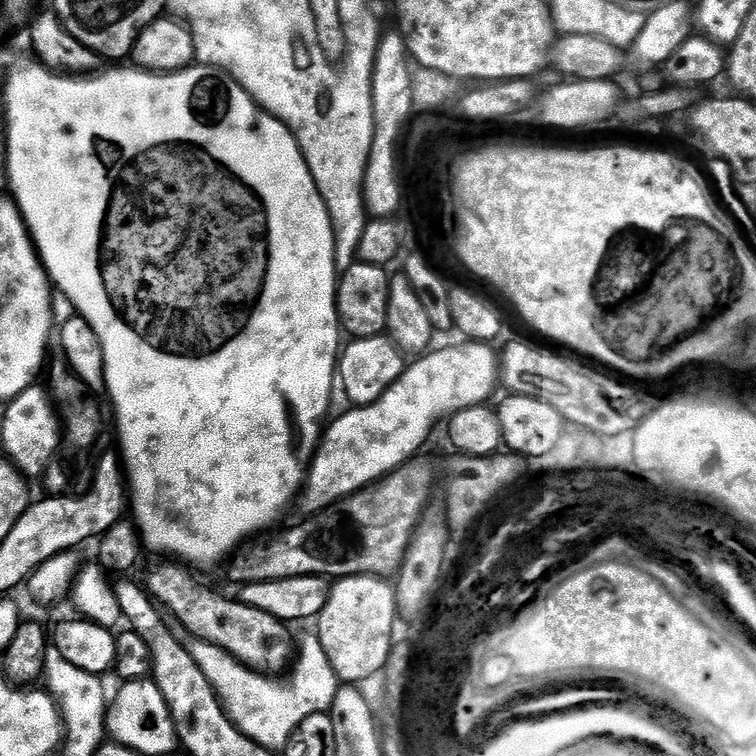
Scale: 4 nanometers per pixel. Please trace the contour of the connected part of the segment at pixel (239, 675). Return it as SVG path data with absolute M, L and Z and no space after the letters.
M308 634L301 642L296 669L285 680L271 680L255 672L255 667L240 663L216 644L196 642L190 651L223 704L224 713L232 719L232 725L263 748L287 749L296 727L314 714L328 712L336 697L336 675L326 658L326 650L322 650L322 642L314 634Z

